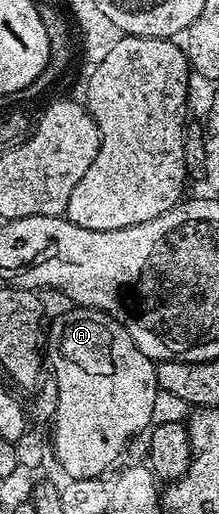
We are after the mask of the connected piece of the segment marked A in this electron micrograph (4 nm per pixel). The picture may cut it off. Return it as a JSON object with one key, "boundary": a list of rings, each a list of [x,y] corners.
{"boundary":[[[73,308],[65,312],[65,316],[50,319],[45,334],[45,358],[55,368],[53,379],[57,384],[57,410],[53,419],[54,461],[59,462],[61,470],[71,477],[106,475],[106,470],[122,456],[127,441],[152,425],[151,409],[156,409],[160,390],[155,375],[156,363],[137,348],[118,320],[94,308]]]}

